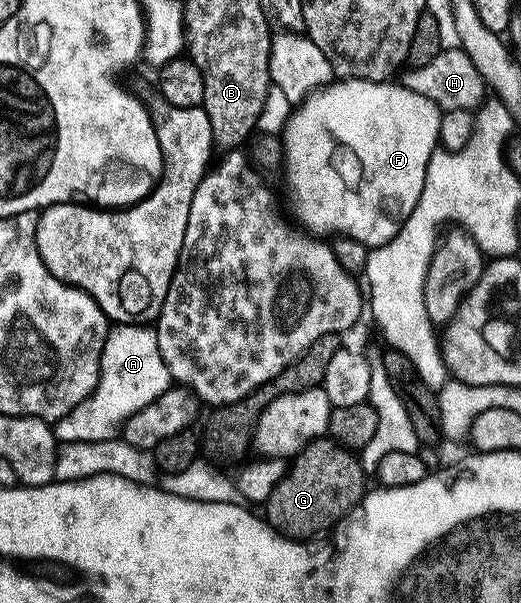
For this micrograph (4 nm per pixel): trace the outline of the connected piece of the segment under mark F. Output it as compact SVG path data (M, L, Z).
M338 79L330 82L324 88L318 88L310 96L305 97L300 104L296 105L289 113L289 120L285 123L283 133L283 147L285 158L283 161L283 173L285 180L289 183L289 188L293 191L293 200L297 203L297 216L301 219L301 224L306 228L306 233L317 238L329 238L338 232L341 236L350 236L353 240L358 240L361 244L376 246L387 244L395 238L395 234L401 229L411 210L419 202L419 194L425 185L425 175L429 160L433 153L438 151L441 138L441 117L443 115L437 103L431 98L423 98L415 94L411 89L406 88L404 83L382 82L380 80L346 80Z

